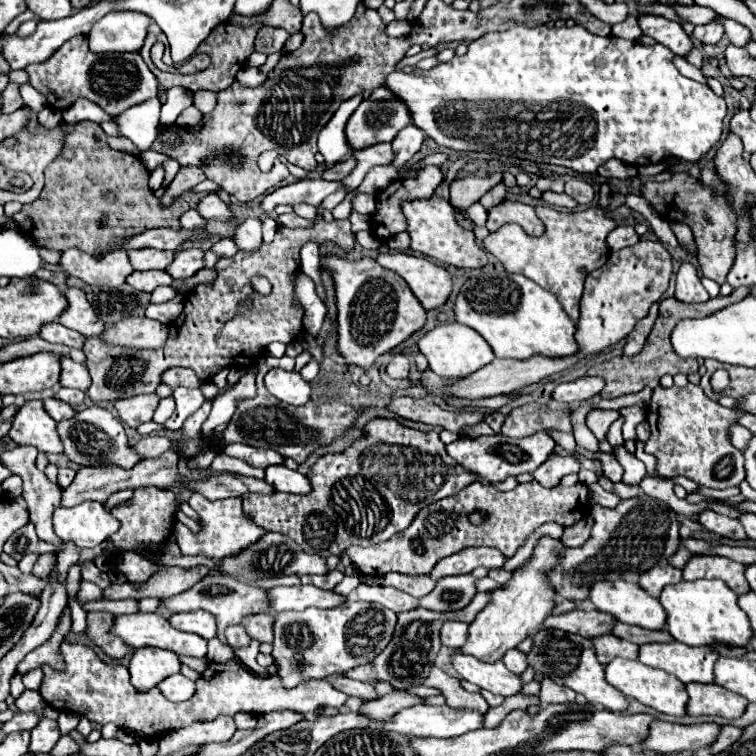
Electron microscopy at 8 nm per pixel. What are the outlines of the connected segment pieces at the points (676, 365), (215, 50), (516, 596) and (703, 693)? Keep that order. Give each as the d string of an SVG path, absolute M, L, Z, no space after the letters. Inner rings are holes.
M737 288L733 290L729 296L717 296L717 298L711 298L707 302L701 302L701 304L685 304L677 298L665 298L659 302L659 316L653 324L653 330L651 334L647 336L647 342L643 346L643 350L635 356L617 356L617 358L611 358L603 364L597 364L593 368L589 368L589 376L599 376L605 380L605 388L601 392L603 398L617 398L617 396L623 396L623 394L631 394L631 392L639 392L643 388L655 388L661 380L663 374L691 374L691 372L697 372L697 360L691 358L691 360L683 360L683 358L677 358L673 348L671 348L671 342L669 342L669 334L671 334L671 328L675 326L677 320L681 318L699 318L699 316L709 316L711 312L715 310L721 310L733 302L739 302L743 300L745 296L749 294L749 288Z
M230 21L227 22L227 24L221 24L221 28L215 28L215 30L209 34L209 38L199 46L199 52L209 54L213 62L211 62L211 66L209 66L207 70L197 72L197 74L191 74L191 76L181 76L181 74L163 72L153 64L150 59L151 47L155 42L163 42L163 44L167 42L167 36L163 36L163 30L161 30L155 22L151 22L149 32L147 32L147 38L145 38L139 53L158 80L158 93L161 92L161 90L173 88L173 86L183 86L183 88L187 88L187 90L191 90L191 92L197 92L197 90L215 90L215 92L219 92L219 90L225 90L227 86L231 86L233 80L235 80L237 70L245 66L249 54L253 52L253 40L255 40L255 32L257 32L257 28L261 28L261 24L245 27L235 23L233 24ZM224 26L227 26L227 28L224 28ZM209 42L211 42L211 44L209 44Z
M543 536L535 544L529 562L519 566L517 570L513 570L511 578L501 588L495 588L495 590L489 592L491 600L475 616L475 620L469 624L469 638L467 638L467 644L461 646L461 650L479 658L479 660L483 660L483 662L495 662L507 650L515 648L521 640L535 634L543 626L543 620L557 606L557 602L555 602L557 592L551 586L547 574L565 556L565 550L567 550L567 546L561 540Z
M691 682L685 686L689 694L687 714L689 716L723 716L723 718L739 718L747 706L747 700L735 692L727 692L717 684L699 684Z

